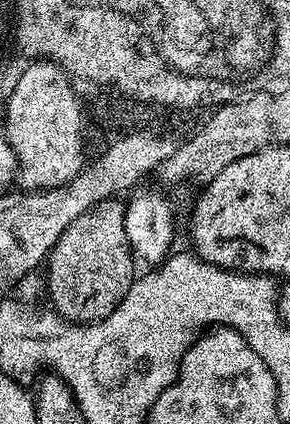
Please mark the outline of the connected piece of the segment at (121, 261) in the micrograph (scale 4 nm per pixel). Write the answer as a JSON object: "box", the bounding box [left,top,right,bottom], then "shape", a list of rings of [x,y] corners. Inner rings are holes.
{"box":[44,196,135,322],"shape":[[[117,196],[95,203],[77,219],[71,220],[70,226],[59,236],[47,257],[47,265],[44,267],[45,286],[49,289],[50,300],[53,301],[50,303],[52,309],[63,315],[68,322],[97,322],[116,308],[133,282],[135,255],[130,250],[124,232],[125,207],[126,203]]]}

